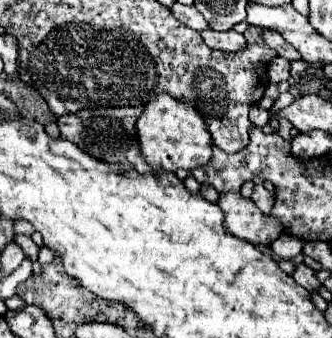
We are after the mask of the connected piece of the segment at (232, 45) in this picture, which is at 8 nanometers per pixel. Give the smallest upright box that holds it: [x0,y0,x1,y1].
[201,29,245,51]

